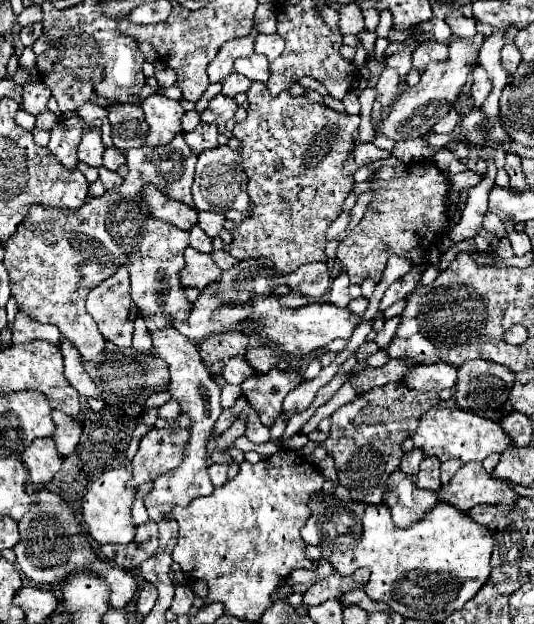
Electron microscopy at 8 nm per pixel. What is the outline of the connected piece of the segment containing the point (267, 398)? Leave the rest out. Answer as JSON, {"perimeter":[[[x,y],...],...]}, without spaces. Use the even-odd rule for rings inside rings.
{"perimeter":[[[272,367],[268,373],[256,373],[248,377],[242,383],[242,393],[248,397],[250,405],[260,415],[262,425],[272,427],[274,421],[280,417],[284,397],[302,383],[306,383],[304,371],[292,367]]]}

